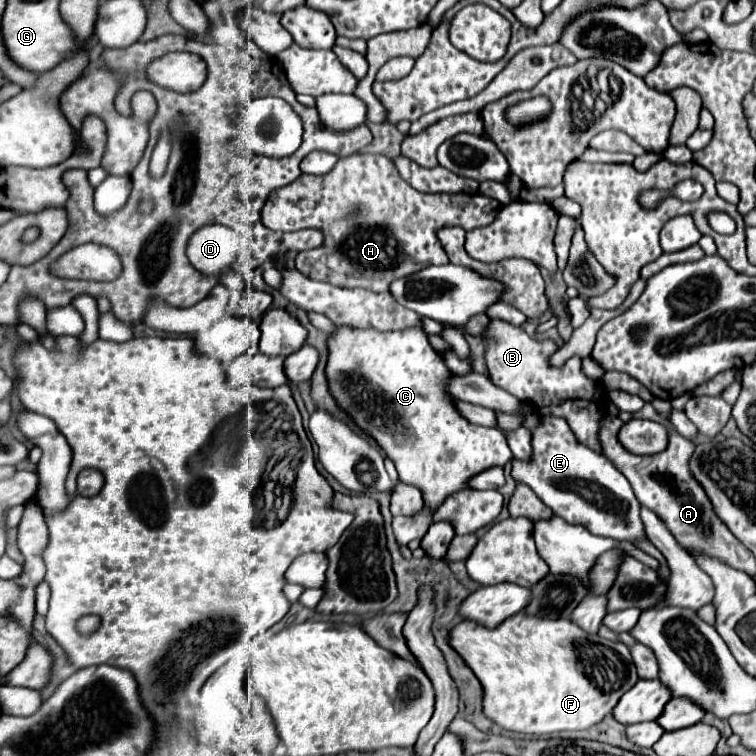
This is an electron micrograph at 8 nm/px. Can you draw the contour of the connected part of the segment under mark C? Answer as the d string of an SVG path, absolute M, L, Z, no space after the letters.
M338 326L338 330L328 336L326 344L326 380L338 408L344 410L358 424L358 428L362 428L362 432L370 434L380 444L386 456L394 462L400 480L416 486L422 492L428 508L438 510L446 496L468 488L468 482L476 474L494 466L504 466L512 458L502 430L470 424L464 416L454 412L454 404L450 404L454 398L448 392L452 372L442 364L442 358L434 352L422 328L378 332L376 328L360 330Z

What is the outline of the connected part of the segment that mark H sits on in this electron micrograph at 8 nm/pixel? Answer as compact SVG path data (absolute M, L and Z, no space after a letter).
M352 154L340 158L338 164L324 176L302 174L288 186L282 186L270 192L261 221L270 230L301 230L304 228L322 228L326 232L324 246L316 250L306 250L296 256L296 268L310 276L312 280L336 284L338 288L366 288L370 292L386 292L388 284L394 278L410 276L420 268L430 264L448 264L448 256L440 246L436 232L444 226L480 228L494 222L500 212L500 202L482 194L422 194L410 188L394 168L392 160L380 154Z

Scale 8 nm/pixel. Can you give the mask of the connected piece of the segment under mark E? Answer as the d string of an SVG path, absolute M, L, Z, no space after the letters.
M544 416L542 426L532 430L532 446L532 460L514 460L512 476L516 482L528 484L556 516L570 524L586 526L598 536L610 536L618 540L626 538L630 542L646 540L640 518L640 502L636 500L626 476L618 472L606 456L580 444L570 432L566 420L558 416Z

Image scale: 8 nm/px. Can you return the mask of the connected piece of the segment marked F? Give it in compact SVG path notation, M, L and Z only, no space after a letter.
M518 612L492 630L464 620L450 632L450 646L478 676L484 688L484 714L518 734L586 730L608 716L622 694L638 682L626 644L586 634L566 618L544 620Z

